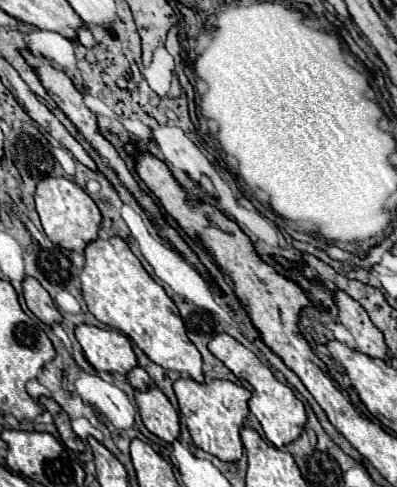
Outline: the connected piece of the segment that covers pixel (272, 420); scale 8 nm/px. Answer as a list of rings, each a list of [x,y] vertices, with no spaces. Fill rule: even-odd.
[[[216,334],[210,344],[208,344],[210,352],[222,360],[234,374],[236,378],[252,392],[252,398],[248,402],[250,412],[258,418],[258,422],[264,428],[266,438],[276,446],[286,446],[288,442],[296,440],[296,436],[300,436],[300,432],[304,432],[304,424],[306,424],[306,408],[302,404],[302,400],[298,400],[292,392],[290,386],[286,386],[284,382],[280,382],[272,370],[258,360],[258,356],[254,352],[250,352],[248,348],[244,348],[238,340],[234,340],[228,334]]]

